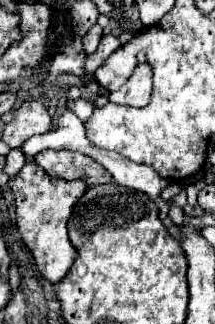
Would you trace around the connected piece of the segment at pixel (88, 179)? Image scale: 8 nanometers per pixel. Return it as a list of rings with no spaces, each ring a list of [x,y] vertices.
[[[47,151],[35,157],[35,163],[45,169],[51,177],[61,177],[67,181],[81,179],[87,185],[99,185],[111,181],[111,175],[97,161],[83,157],[83,153],[67,153],[67,151]]]

